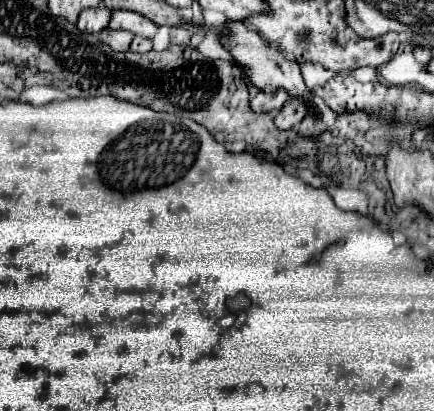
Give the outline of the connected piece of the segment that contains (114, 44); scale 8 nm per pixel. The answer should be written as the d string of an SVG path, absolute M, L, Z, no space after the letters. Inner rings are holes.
M105 29L99 33L101 41L107 43L113 51L127 51L131 41L133 41L133 35L129 31L113 31L113 29Z

